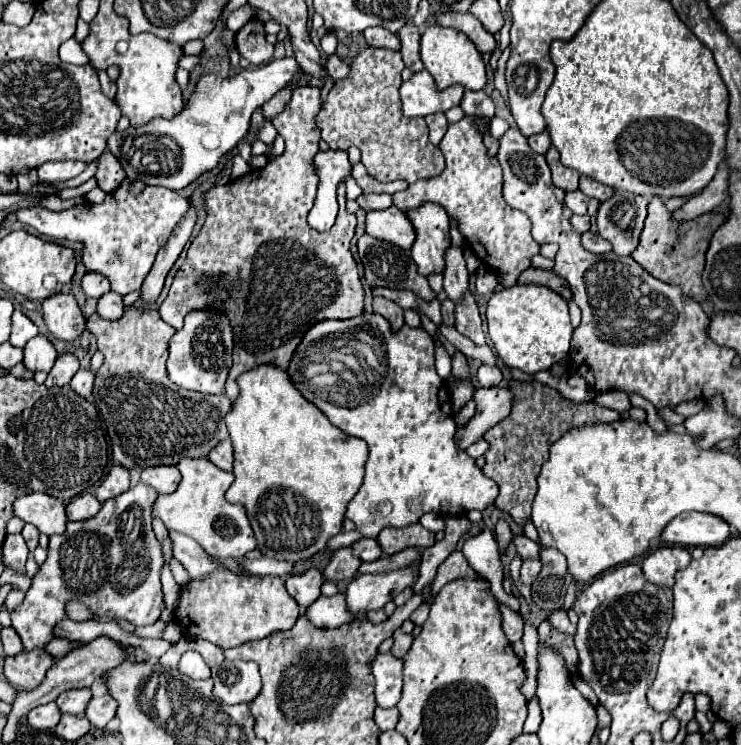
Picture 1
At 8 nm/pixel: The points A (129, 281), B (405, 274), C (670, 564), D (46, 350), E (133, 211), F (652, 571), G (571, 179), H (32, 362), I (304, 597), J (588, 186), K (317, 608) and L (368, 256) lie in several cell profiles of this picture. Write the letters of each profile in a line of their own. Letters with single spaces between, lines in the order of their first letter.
A E
B L
C F
D H
G
I
J
K

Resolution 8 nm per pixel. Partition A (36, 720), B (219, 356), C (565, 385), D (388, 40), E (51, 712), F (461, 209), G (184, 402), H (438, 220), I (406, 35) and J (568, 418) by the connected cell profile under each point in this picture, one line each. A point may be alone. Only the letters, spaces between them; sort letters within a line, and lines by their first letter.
A E
B
C
D
F
G
H
I
J

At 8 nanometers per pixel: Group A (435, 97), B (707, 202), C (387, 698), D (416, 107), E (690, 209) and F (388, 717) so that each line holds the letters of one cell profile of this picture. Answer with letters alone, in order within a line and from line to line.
A D
B E
C
F

